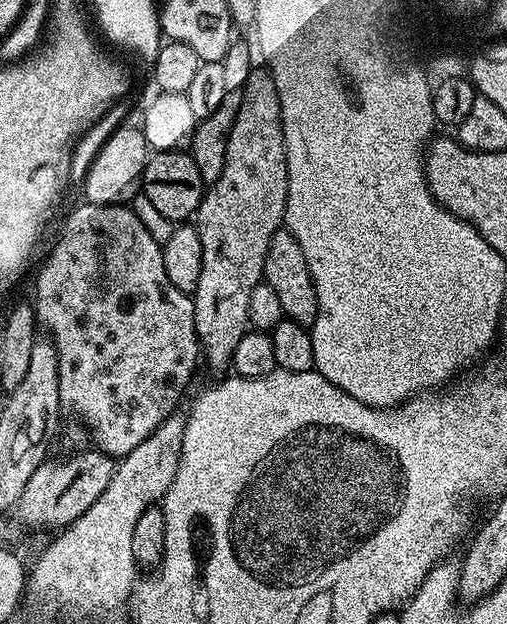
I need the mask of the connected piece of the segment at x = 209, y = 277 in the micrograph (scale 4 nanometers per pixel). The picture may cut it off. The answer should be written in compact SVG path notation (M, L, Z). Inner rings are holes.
M251 70L240 92L242 100L228 137L224 169L218 180L205 188L196 212L204 265L200 265L200 281L192 293L194 320L201 358L214 371L227 370L234 362L236 345L250 327L248 300L252 289L263 282L268 241L286 217L288 169L280 93L269 70L261 70Z

